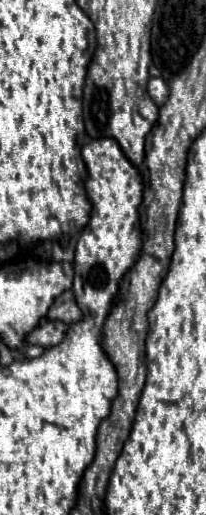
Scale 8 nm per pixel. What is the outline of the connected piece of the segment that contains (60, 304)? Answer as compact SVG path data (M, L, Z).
M65 291L55 299L55 303L51 305L51 309L47 313L47 319L49 321L53 321L53 319L63 321L63 323L69 323L69 325L83 319L83 311L75 301L73 291Z

